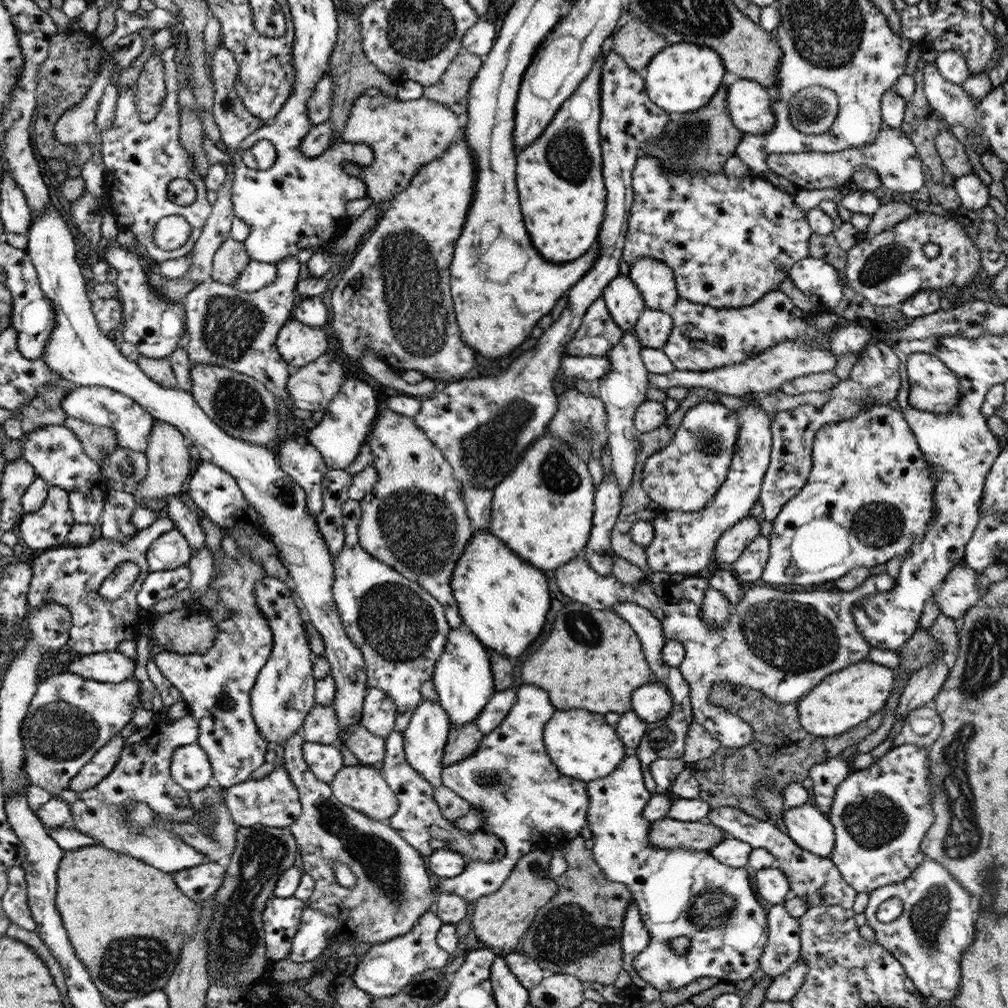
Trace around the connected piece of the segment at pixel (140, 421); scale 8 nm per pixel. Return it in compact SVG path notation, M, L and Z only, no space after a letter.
M77 387L67 394L63 403L64 413L68 417L87 421L95 426L112 428L118 434L116 442L118 448L126 448L133 451L145 452L151 444L151 434L155 428L155 417L145 412L132 398L103 387Z

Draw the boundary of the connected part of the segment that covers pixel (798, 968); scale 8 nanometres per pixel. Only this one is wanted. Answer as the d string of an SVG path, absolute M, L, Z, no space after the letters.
M799 958L789 969L784 976L774 979L772 985L767 988L766 1001L789 1002L802 987L807 969L805 960Z

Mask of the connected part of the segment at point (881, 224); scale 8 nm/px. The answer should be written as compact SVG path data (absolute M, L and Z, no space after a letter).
M905 202L885 203L872 216L872 223L866 230L859 232L859 237L868 238L880 232L886 232L896 226L901 220L912 216L918 210Z

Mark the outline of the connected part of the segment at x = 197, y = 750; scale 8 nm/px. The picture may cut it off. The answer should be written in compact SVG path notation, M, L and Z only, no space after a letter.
M198 742L175 751L171 776L188 792L198 791L213 783L214 772L207 751Z

